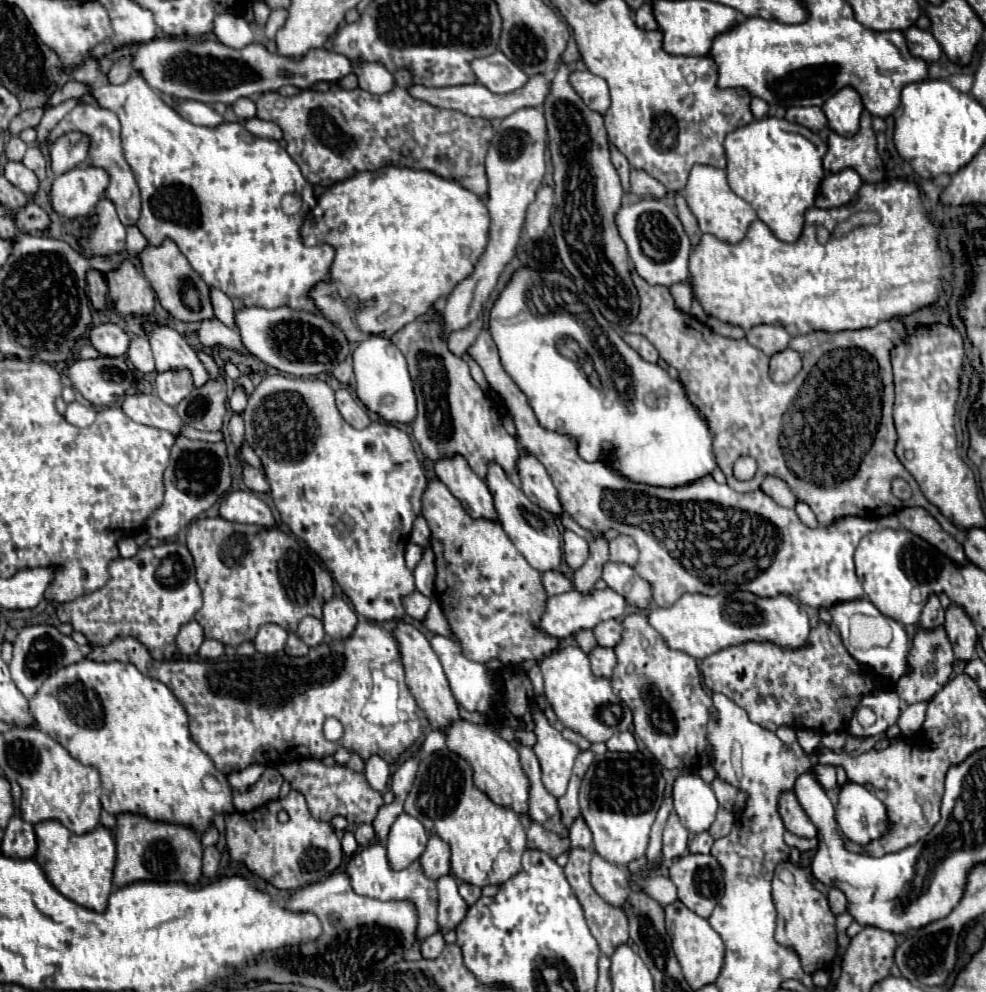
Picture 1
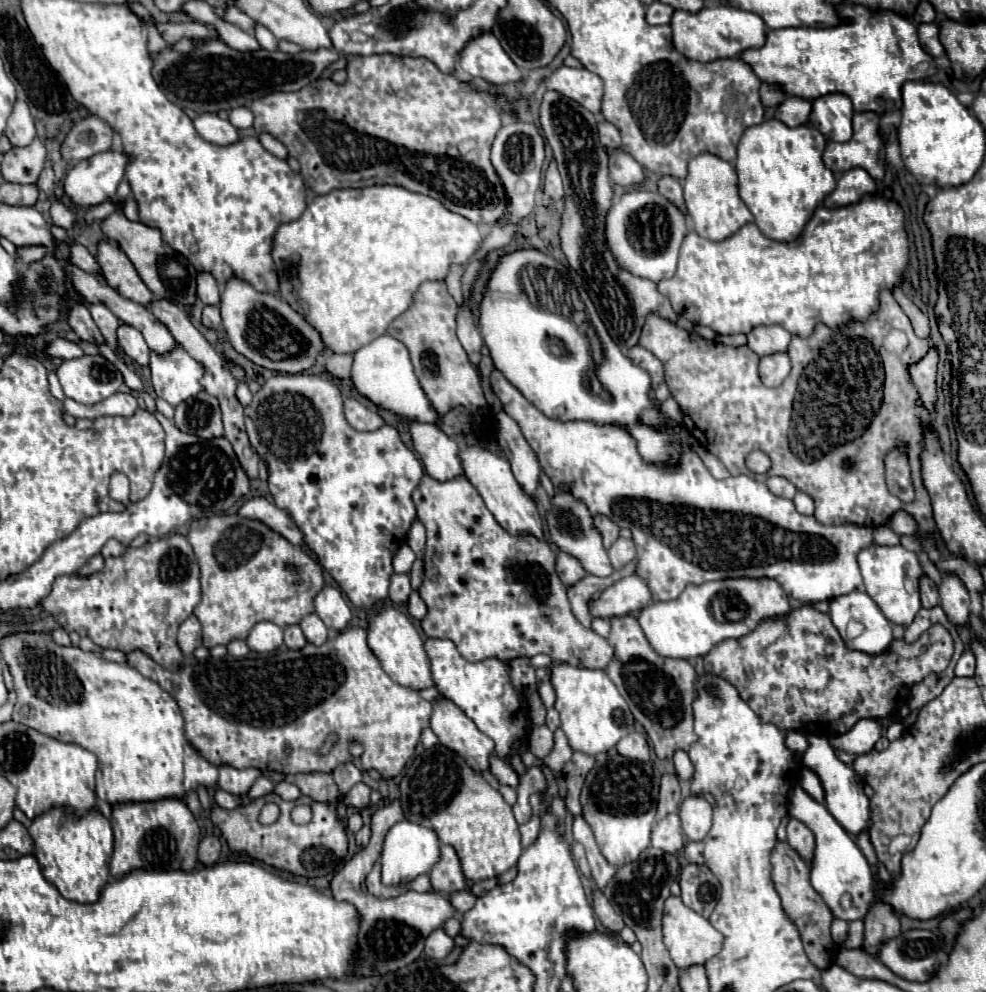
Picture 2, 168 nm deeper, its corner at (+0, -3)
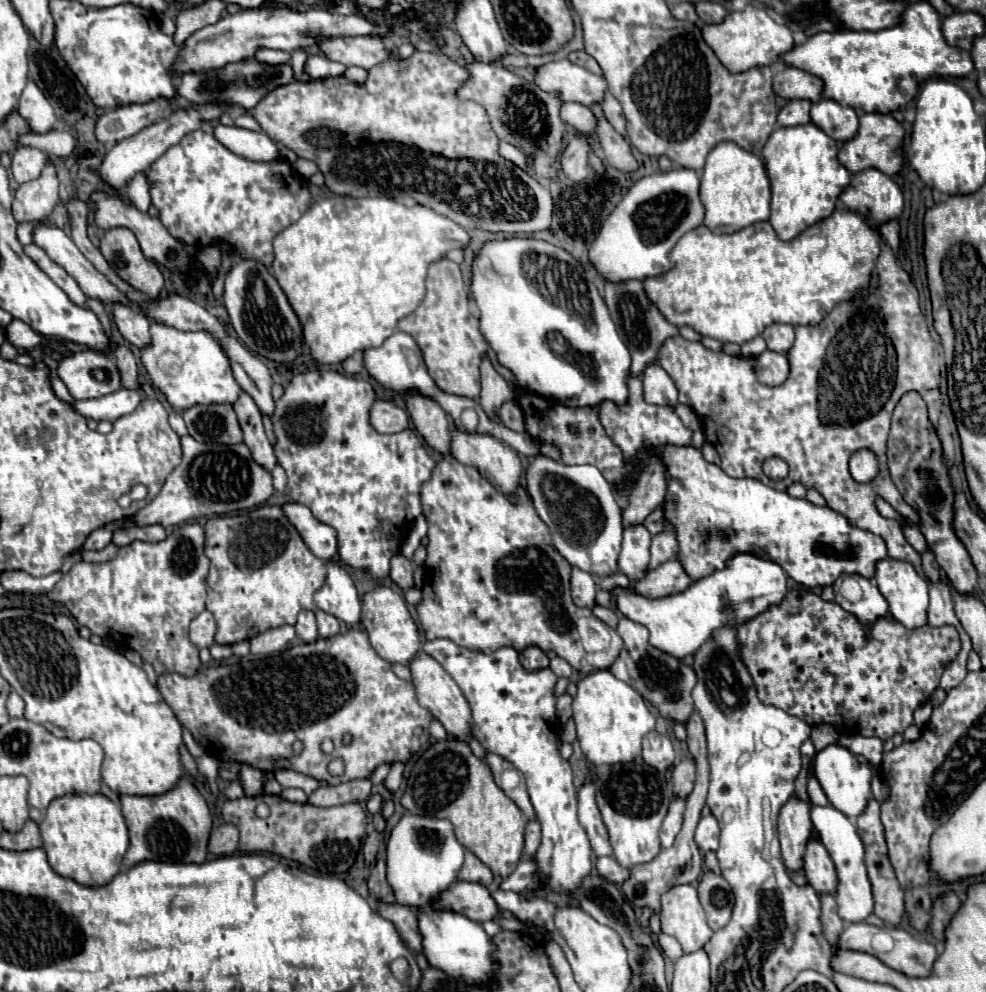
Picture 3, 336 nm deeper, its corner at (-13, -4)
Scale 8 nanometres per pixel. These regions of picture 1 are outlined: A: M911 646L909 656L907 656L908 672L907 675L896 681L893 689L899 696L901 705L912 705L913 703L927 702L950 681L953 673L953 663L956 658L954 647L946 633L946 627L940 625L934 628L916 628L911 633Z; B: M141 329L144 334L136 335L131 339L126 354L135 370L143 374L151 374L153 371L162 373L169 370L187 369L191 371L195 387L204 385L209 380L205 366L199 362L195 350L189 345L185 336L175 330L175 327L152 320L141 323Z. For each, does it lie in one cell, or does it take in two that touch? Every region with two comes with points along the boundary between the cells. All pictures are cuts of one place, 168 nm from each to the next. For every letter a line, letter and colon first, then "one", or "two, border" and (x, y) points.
A: one
B: two, border (144, 333), (150, 346), (156, 370)

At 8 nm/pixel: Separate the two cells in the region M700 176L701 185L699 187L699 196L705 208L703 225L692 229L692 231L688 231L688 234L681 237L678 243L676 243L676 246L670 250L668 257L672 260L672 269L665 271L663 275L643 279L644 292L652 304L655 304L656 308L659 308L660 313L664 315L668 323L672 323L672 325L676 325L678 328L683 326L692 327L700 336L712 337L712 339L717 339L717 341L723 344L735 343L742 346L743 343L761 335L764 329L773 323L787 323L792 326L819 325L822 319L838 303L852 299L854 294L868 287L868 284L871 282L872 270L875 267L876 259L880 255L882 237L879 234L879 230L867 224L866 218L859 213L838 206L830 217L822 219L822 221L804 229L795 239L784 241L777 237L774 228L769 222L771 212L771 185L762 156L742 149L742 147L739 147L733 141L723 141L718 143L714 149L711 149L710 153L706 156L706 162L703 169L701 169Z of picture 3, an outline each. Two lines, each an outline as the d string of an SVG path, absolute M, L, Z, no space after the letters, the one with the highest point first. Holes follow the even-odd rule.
M723 141L706 156L700 176L699 196L705 208L703 224L712 233L736 233L752 223L769 220L771 185L762 156L742 149L733 141Z
M842 206L835 208L830 217L822 219L822 221L818 223L814 223L814 225L804 229L795 239L790 241L779 239L774 228L770 225L769 220L752 223L752 225L748 225L748 227L736 231L736 233L729 234L712 233L712 231L703 224L692 229L692 231L688 231L688 234L681 237L678 243L676 243L676 246L670 250L668 257L672 260L672 269L665 271L663 275L643 279L644 292L652 304L655 304L656 308L659 308L660 313L664 315L668 323L672 323L672 325L676 325L678 328L683 326L692 327L700 336L712 337L712 339L717 339L717 341L723 344L735 343L742 346L743 343L761 335L764 329L773 323L787 323L792 326L819 325L822 319L824 319L829 311L832 311L838 303L848 301L852 299L854 294L865 290L871 282L872 270L875 267L878 255L880 255L881 240L882 237L881 234L879 234L879 230L867 224L866 218Z

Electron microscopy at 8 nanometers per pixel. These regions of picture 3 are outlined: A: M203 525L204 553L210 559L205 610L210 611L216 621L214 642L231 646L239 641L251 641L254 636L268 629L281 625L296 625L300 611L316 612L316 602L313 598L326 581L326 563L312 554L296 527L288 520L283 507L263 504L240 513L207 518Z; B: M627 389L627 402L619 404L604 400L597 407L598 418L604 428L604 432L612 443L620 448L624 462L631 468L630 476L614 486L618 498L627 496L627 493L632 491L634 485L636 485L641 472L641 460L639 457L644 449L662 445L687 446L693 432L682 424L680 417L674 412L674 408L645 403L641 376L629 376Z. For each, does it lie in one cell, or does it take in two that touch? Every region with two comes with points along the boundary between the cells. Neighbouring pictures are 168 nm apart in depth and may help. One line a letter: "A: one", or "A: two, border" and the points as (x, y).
A: one
B: one

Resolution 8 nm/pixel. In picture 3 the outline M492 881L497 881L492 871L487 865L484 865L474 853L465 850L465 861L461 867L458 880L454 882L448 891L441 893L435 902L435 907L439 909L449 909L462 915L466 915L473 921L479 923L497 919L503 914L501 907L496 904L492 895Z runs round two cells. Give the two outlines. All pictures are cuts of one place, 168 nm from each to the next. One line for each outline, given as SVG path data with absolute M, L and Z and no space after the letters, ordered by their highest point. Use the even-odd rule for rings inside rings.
M465 850L465 861L461 867L458 880L471 881L471 883L480 883L481 885L492 887L492 881L497 881L492 871L487 865L484 865L474 853Z
M471 881L454 882L448 891L438 896L435 907L461 913L479 923L496 920L503 914L493 899L491 887Z

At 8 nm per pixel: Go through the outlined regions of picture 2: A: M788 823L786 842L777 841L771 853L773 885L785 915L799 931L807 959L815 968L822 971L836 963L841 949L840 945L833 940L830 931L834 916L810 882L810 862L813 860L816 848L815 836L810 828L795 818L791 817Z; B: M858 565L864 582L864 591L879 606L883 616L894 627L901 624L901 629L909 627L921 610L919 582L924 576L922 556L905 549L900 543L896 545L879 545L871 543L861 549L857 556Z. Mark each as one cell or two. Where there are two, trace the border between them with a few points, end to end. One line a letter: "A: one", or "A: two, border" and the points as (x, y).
A: two, border (786, 840), (797, 852), (809, 863)
B: one

